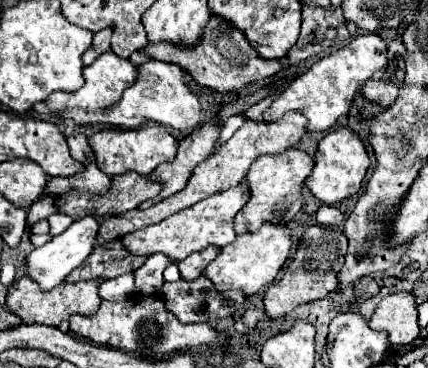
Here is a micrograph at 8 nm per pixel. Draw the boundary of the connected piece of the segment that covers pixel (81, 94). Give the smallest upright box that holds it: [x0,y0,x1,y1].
[45,52,137,112]

